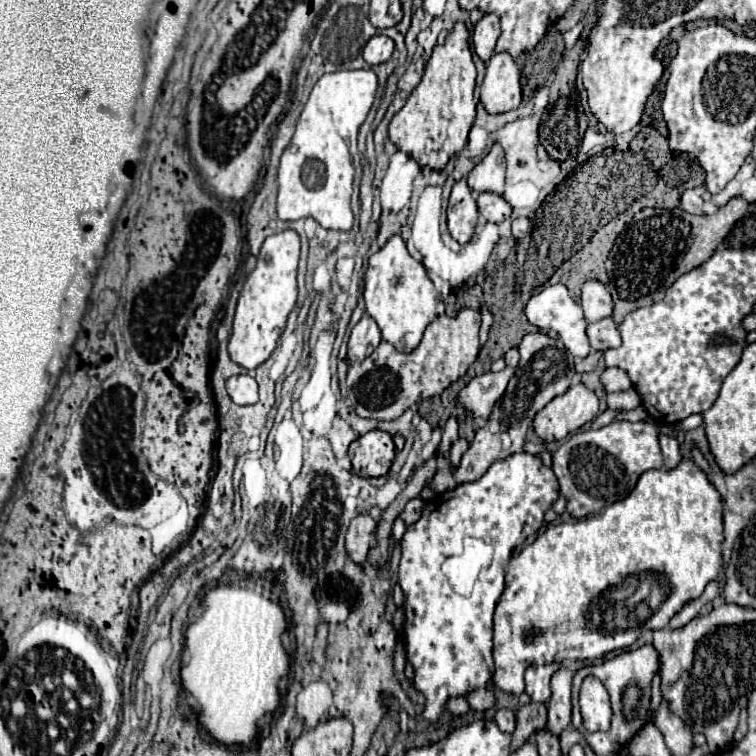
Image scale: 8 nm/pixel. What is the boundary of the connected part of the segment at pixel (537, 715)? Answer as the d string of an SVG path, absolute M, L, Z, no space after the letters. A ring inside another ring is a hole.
M528 703L516 711L516 731L512 733L512 751L522 747L536 731L546 727L544 703Z

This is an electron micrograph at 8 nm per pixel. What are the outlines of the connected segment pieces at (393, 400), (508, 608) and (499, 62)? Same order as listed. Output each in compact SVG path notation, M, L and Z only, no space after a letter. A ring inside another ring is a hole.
M462 307L456 317L438 315L426 327L420 345L412 353L402 353L394 345L390 345L388 341L382 341L378 345L378 349L370 357L350 365L348 377L346 377L348 403L354 407L358 417L376 419L376 421L394 421L394 419L398 419L412 405L416 405L416 403L420 403L424 399L438 397L450 383L454 383L458 377L462 377L468 371L468 367L476 361L478 351L480 351L478 349L480 347L478 337L480 337L480 311L470 309L470 307Z
M682 459L672 471L654 469L640 475L636 487L626 499L620 499L606 507L600 515L584 517L574 523L548 525L548 529L536 537L534 543L524 547L508 563L506 589L494 611L494 677L492 681L506 693L524 693L524 671L532 663L544 661L544 651L551 647L551 663L561 663L566 659L574 661L594 661L604 657L614 649L626 649L639 636L639 630L628 628L614 632L602 632L588 627L588 607L590 595L602 593L610 583L622 583L626 575L638 571L660 571L664 573L670 595L662 601L662 607L654 611L654 623L646 623L646 629L664 629L680 607L702 595L704 587L716 579L722 571L720 541L722 541L722 497L714 485L706 479L700 467L692 459ZM524 635L532 635L532 643L524 643ZM550 643L559 643L559 652Z
M494 53L486 65L486 77L480 87L480 101L488 113L516 109L522 99L520 67L510 53Z

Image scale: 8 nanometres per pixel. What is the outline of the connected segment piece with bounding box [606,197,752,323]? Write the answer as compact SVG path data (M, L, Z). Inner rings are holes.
M734 197L712 215L690 215L680 207L642 209L640 213L636 213L626 229L616 237L610 257L606 261L608 279L614 285L614 289L610 289L614 301L612 319L616 323L622 323L628 313L658 303L664 297L666 289L678 277L690 273L708 259L714 249L724 241L734 223L750 211L750 203Z

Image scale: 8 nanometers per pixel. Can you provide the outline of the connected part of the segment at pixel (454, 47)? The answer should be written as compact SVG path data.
M456 21L446 33L444 43L432 49L422 81L410 93L406 105L390 121L390 139L398 149L406 151L420 165L430 169L444 169L448 159L464 149L468 131L476 119L476 65L470 51L470 31L464 21Z

